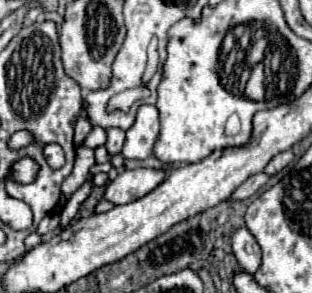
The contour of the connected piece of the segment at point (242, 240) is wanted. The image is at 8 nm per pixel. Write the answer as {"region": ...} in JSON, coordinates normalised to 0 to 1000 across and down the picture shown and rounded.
{"region":[[[769,778],[750,792],[744,853],[750,853],[750,874],[756,874],[763,901],[776,908],[776,922],[814,935],[833,915],[840,853],[833,853],[821,812],[801,799],[795,778]]]}

